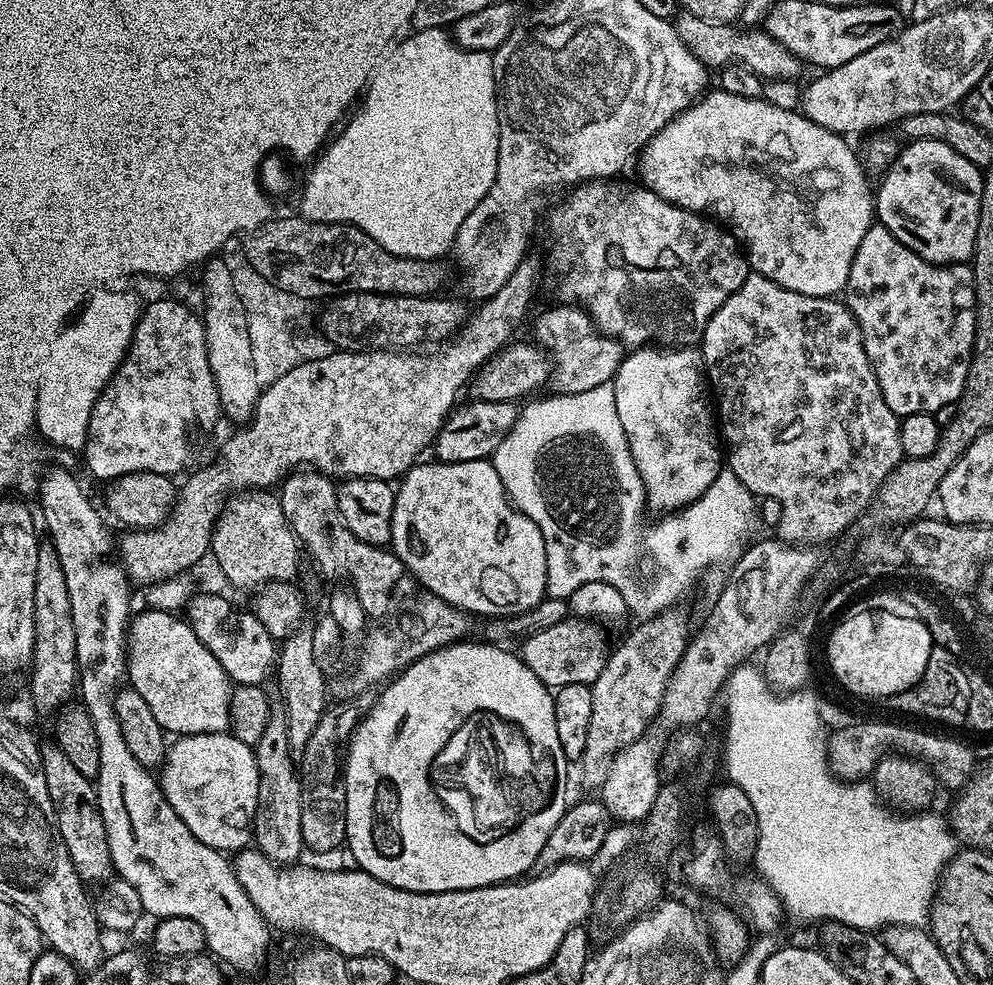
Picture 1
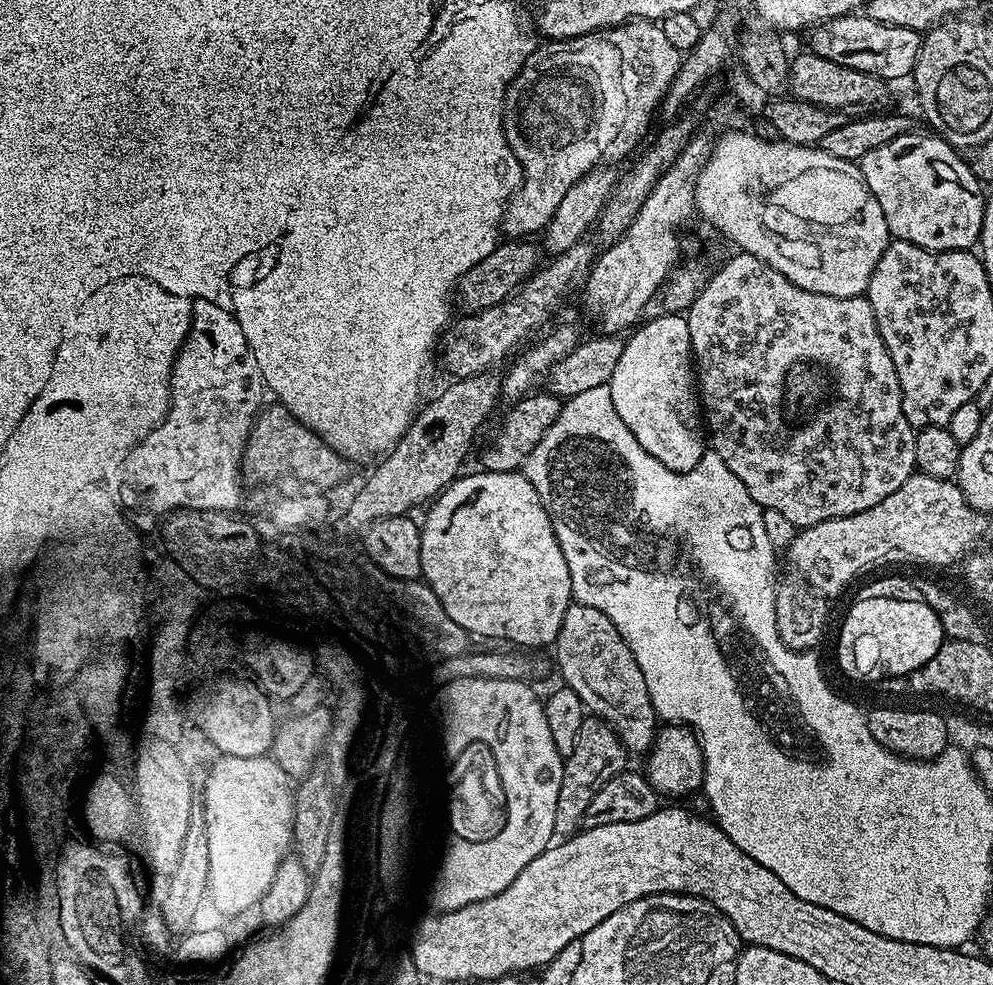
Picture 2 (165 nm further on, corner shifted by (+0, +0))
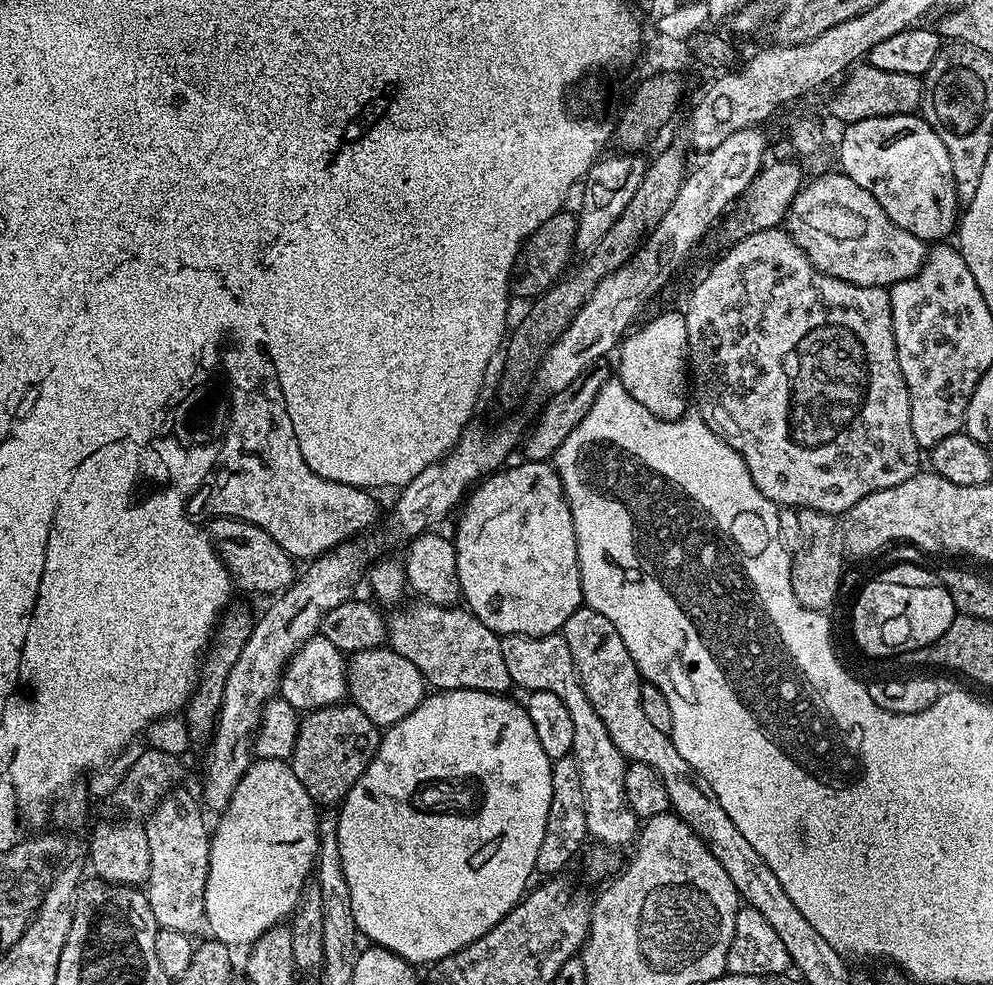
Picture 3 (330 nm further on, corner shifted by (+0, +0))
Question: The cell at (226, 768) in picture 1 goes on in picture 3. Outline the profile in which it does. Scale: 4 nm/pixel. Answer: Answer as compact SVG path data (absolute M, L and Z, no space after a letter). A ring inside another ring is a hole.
M253 759L252 765L246 770L246 774L238 782L230 802L224 812L219 813L220 825L214 828L210 836L212 849L208 859L208 877L206 878L206 894L204 895L204 919L206 928L215 939L223 944L237 946L244 944L250 946L259 939L262 934L266 934L275 928L277 924L287 921L296 910L296 903L302 894L304 885L308 883L316 867L316 858L320 855L320 816L318 815L318 805L312 801L310 794L306 794L306 786L298 782L298 777L294 775L291 763L288 760L262 760Z

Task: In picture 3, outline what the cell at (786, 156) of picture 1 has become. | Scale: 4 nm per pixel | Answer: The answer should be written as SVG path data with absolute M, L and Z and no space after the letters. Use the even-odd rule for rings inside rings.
M839 170L828 171L805 183L788 207L786 231L819 272L858 286L888 288L913 276L928 257L929 245L925 241L890 222L886 210L878 206L876 199Z

